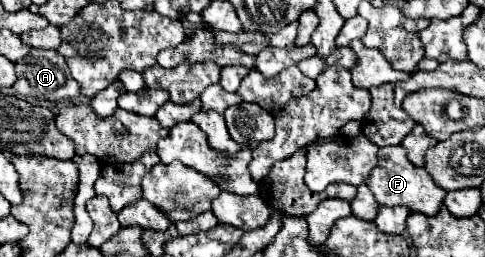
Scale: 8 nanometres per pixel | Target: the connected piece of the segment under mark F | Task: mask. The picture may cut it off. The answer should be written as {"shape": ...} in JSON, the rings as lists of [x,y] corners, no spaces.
{"shape":[[[386,146],[378,150],[378,166],[370,172],[366,186],[374,194],[376,202],[382,206],[406,206],[412,212],[424,214],[424,216],[436,216],[442,208],[446,192],[438,186],[434,186],[430,174],[426,174],[424,168],[418,168],[410,164],[406,158],[406,152],[402,152],[402,146]]]}

